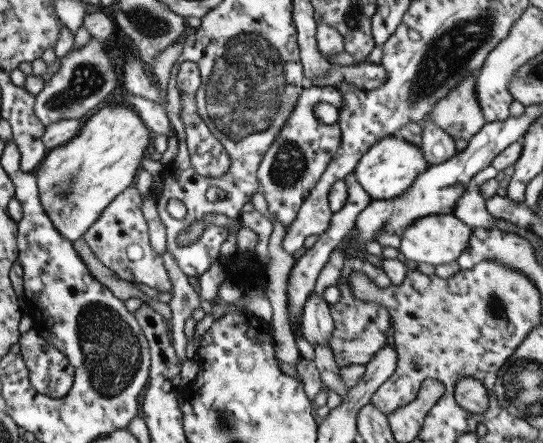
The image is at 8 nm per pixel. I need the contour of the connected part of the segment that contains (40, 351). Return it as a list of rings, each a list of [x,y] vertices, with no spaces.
[[[33,327],[19,333],[19,353],[35,393],[54,399],[67,394],[73,382],[74,367]]]

